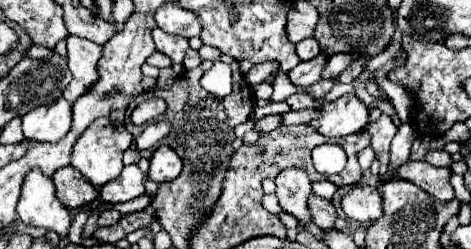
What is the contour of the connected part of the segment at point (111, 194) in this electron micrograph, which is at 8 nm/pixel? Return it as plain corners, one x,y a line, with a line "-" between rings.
127,165
121,175
99,189
99,197
105,203
123,203
145,193
145,175
137,165

